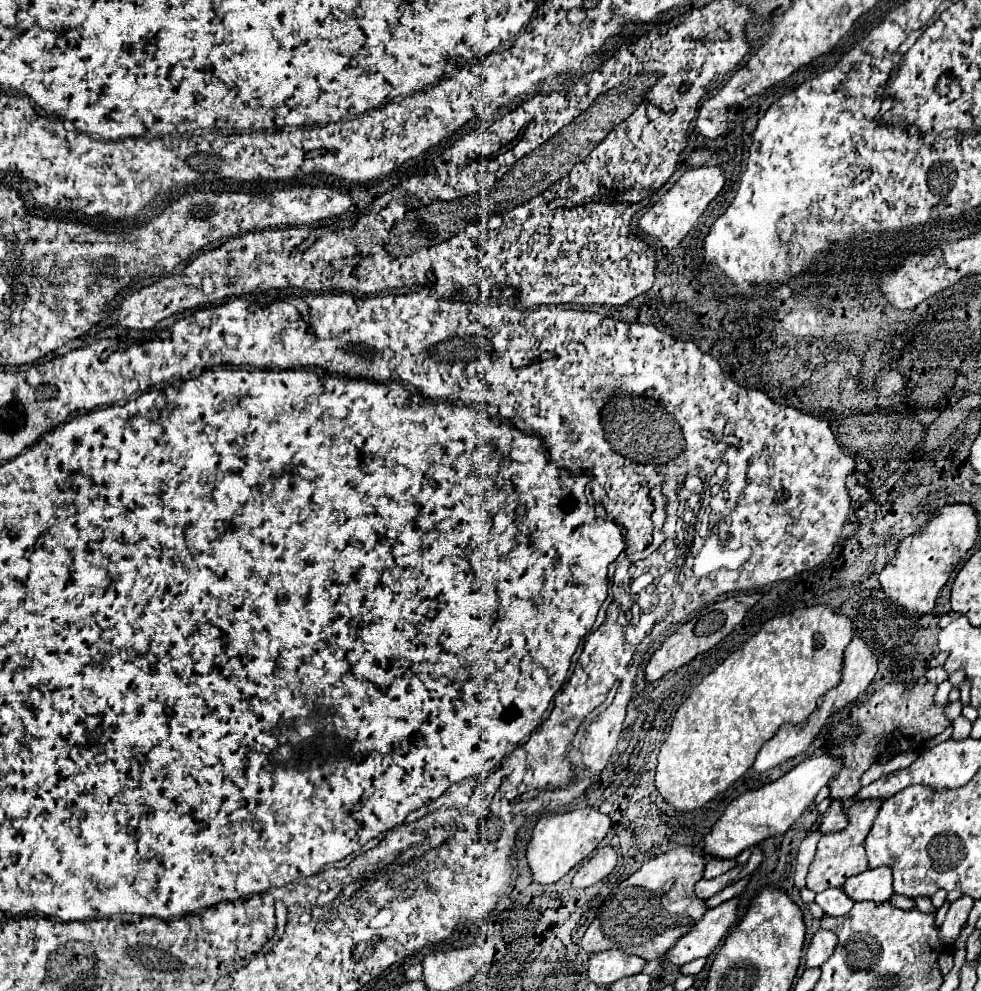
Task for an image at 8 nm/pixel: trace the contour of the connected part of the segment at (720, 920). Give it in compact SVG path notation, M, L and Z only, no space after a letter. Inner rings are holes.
M728 899L720 903L718 907L710 909L696 927L668 951L668 959L674 965L684 965L688 961L694 961L698 957L708 957L722 941L722 937L732 929L732 925L738 921L738 905L740 899Z

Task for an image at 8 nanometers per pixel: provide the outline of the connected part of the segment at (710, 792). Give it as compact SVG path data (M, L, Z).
M828 605L796 609L794 613L766 621L754 637L750 637L738 651L734 651L734 655L718 665L718 669L704 677L676 711L670 737L664 741L658 755L656 789L660 795L676 811L690 813L724 793L752 767L758 751L778 733L784 723L804 723L816 709L818 699L840 683L840 663L850 639L852 621L834 613Z

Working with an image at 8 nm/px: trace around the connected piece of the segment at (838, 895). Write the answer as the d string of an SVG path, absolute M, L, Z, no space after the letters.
M826 889L816 895L816 903L824 909L828 915L844 915L852 909L854 901L848 899L848 895L842 889Z

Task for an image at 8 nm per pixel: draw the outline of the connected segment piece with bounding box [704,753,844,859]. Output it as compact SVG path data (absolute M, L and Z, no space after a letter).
M822 753L802 761L798 767L794 767L790 773L786 773L778 781L768 783L758 791L748 791L740 795L726 807L726 811L716 821L712 831L704 837L704 853L710 853L722 859L734 859L746 847L754 847L768 837L782 835L814 803L820 789L826 787L830 779L840 773L842 767L844 767L842 757Z

